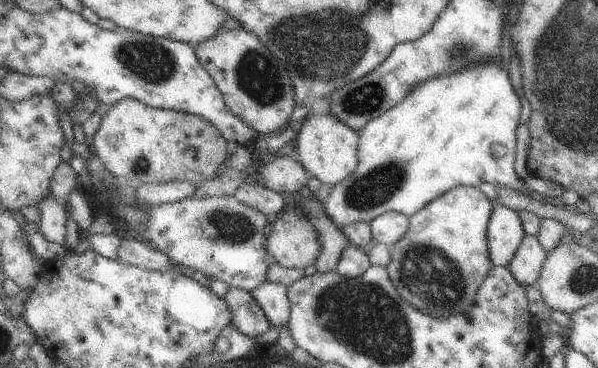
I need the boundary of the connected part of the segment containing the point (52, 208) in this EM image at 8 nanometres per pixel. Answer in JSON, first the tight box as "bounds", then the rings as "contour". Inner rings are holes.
{"bounds":[38,193,71,243],"contour":[[[52,193],[38,203],[40,221],[38,223],[42,235],[52,243],[66,243],[66,227],[71,213],[66,210],[66,203],[60,203],[52,197]]]}

